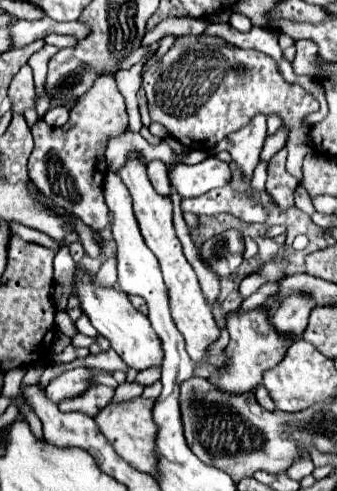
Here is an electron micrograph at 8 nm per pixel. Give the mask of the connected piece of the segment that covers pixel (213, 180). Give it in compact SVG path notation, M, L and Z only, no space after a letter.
M210 155L198 165L178 163L174 171L170 171L170 181L182 197L204 195L210 189L228 185L230 179L232 179L230 165L220 161L216 155Z

